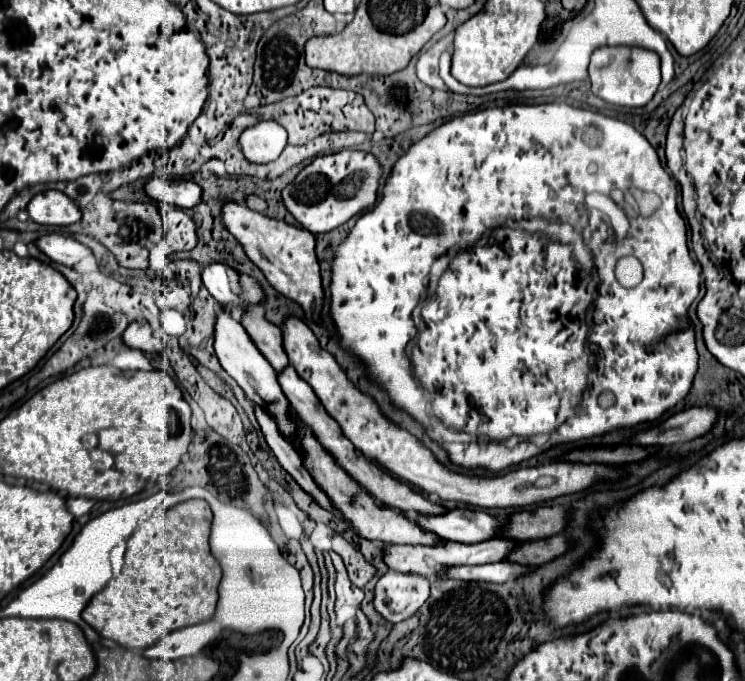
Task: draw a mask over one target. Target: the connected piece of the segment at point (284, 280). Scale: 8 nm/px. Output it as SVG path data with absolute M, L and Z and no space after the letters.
M234 202L222 208L222 222L232 232L232 236L244 246L248 258L264 272L272 288L276 288L286 298L296 300L304 308L308 320L320 322L324 308L324 288L322 288L320 264L314 254L314 236L304 228L272 220L264 214L252 212L250 208Z

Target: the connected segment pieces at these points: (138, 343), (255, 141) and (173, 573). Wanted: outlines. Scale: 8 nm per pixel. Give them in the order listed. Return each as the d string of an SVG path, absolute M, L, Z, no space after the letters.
M126 330L122 334L122 340L126 346L142 350L142 352L158 354L164 350L164 342L160 338L156 338L152 330Z
M272 120L258 122L242 132L240 146L246 160L254 164L272 162L282 154L286 146L286 130Z
M204 500L156 506L156 512L130 536L122 572L92 596L82 618L100 636L130 650L146 650L174 630L210 620L222 576L208 546L210 522L212 512Z

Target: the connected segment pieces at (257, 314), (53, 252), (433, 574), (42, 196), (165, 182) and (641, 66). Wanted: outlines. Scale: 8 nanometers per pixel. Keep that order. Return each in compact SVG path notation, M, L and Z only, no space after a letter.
M256 306L252 310L242 312L240 322L246 326L250 338L258 346L260 352L266 354L266 360L272 364L272 368L280 374L284 368L290 366L288 354L282 344L282 330L274 324L270 324L264 318L264 306Z
M46 234L36 244L44 254L48 254L50 260L64 264L68 268L74 268L86 256L94 256L90 246L86 246L74 238L62 236L62 234Z
M500 538L484 540L480 544L460 544L452 540L442 540L430 546L386 546L382 554L384 554L384 564L390 570L404 572L404 574L416 574L426 580L436 580L448 566L478 566L478 564L500 562L504 554L508 554L512 544L514 544L512 540L500 540Z
M46 190L36 194L26 210L34 222L46 226L70 226L82 218L80 208L60 190Z
M152 178L146 184L146 194L178 208L194 208L202 200L202 188L186 178Z
M600 46L590 58L590 82L592 94L608 104L640 108L646 106L658 90L660 84L660 58L640 46Z

